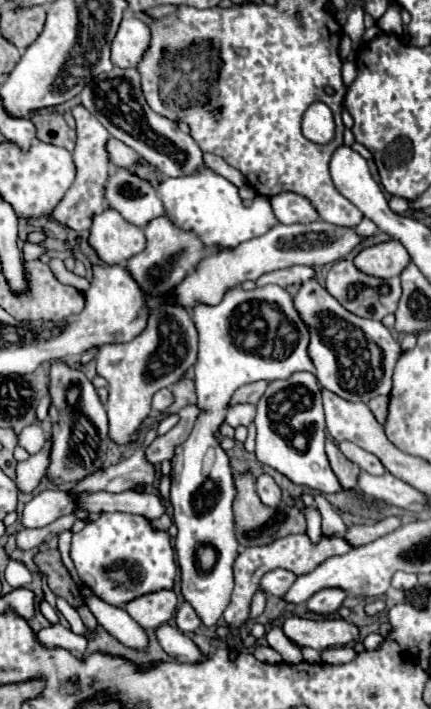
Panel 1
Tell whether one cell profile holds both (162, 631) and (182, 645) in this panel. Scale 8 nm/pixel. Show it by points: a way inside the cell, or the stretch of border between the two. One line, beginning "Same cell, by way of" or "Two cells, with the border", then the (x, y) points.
Same cell, by way of (172, 638)

